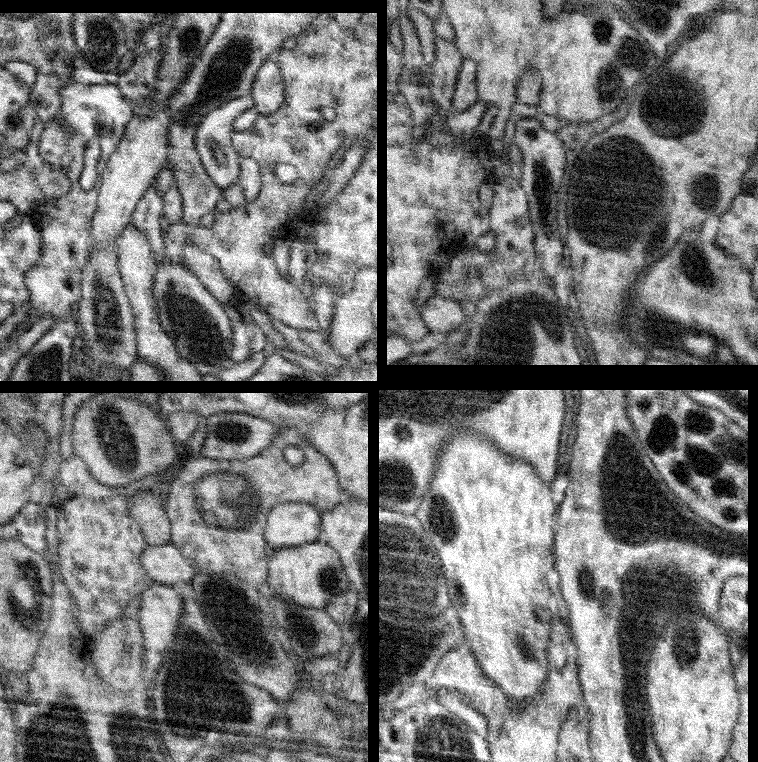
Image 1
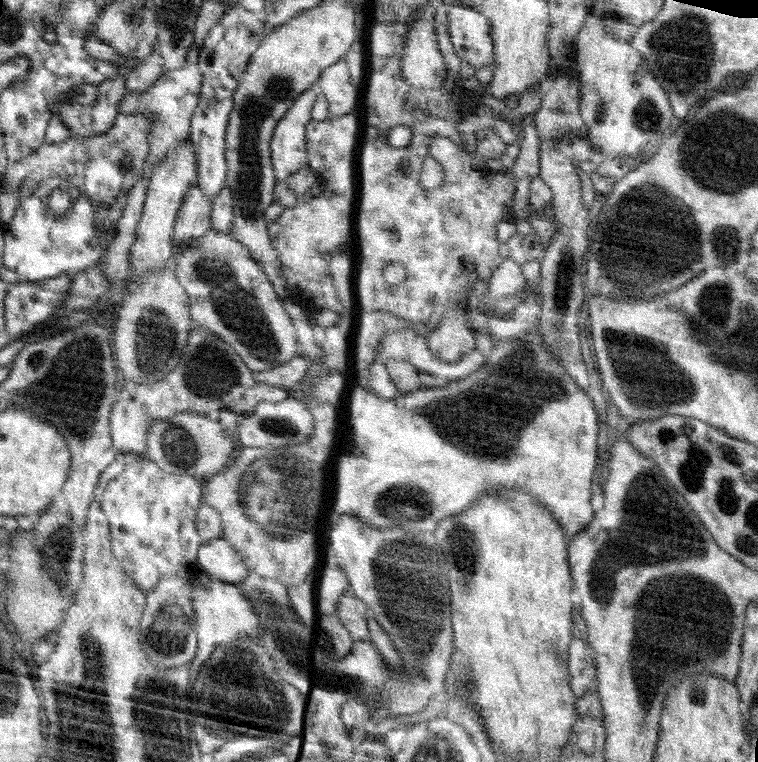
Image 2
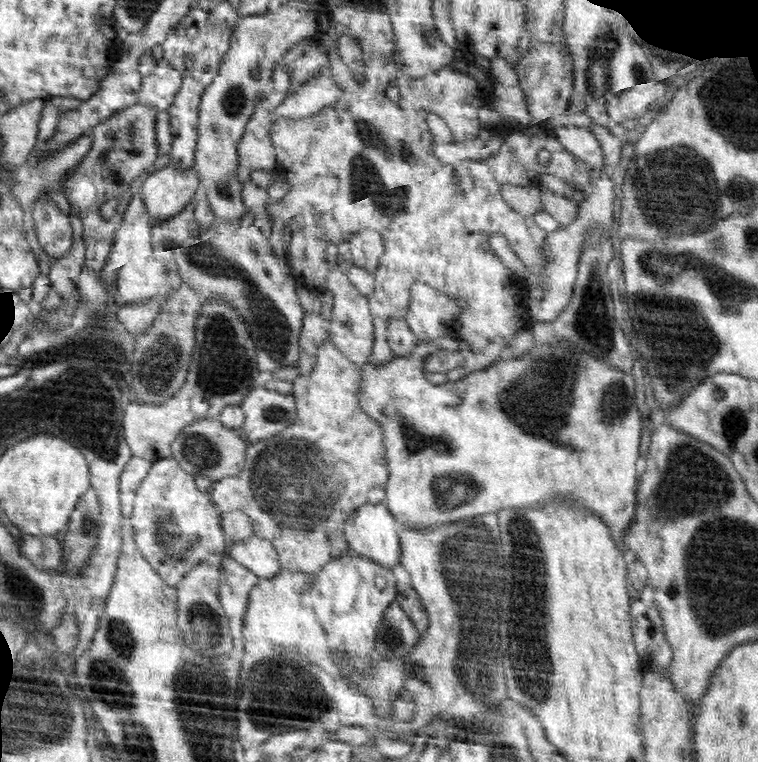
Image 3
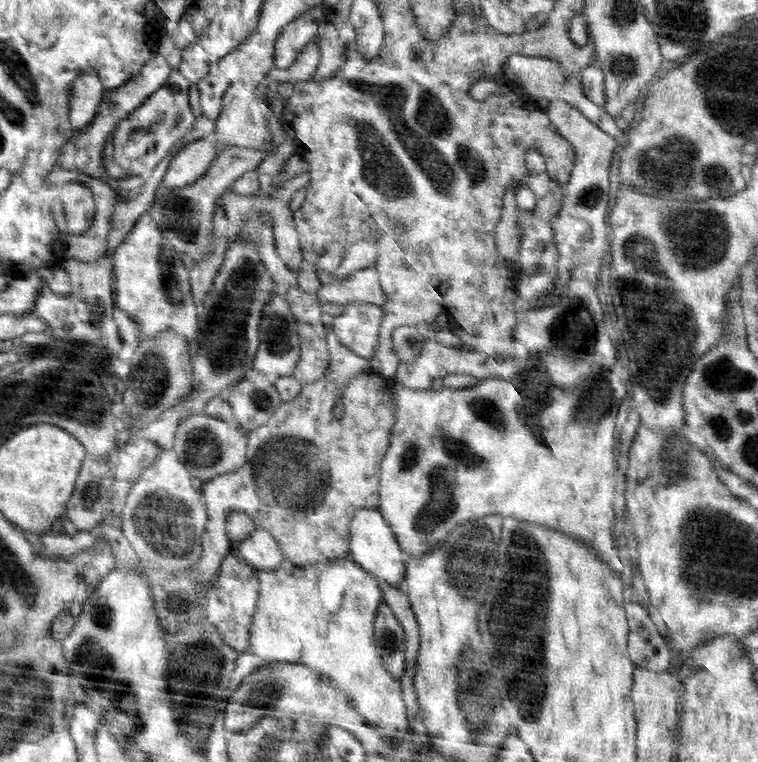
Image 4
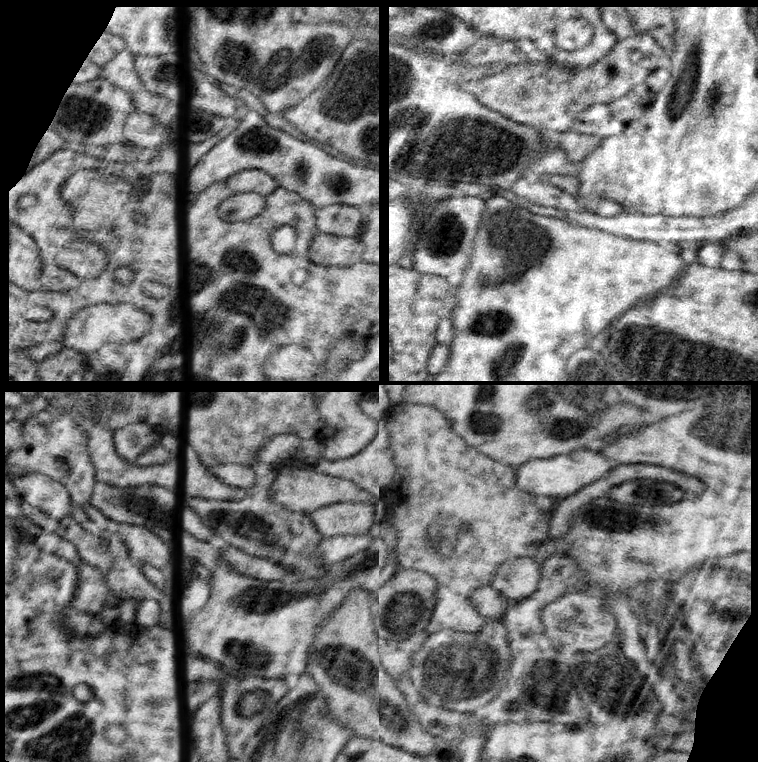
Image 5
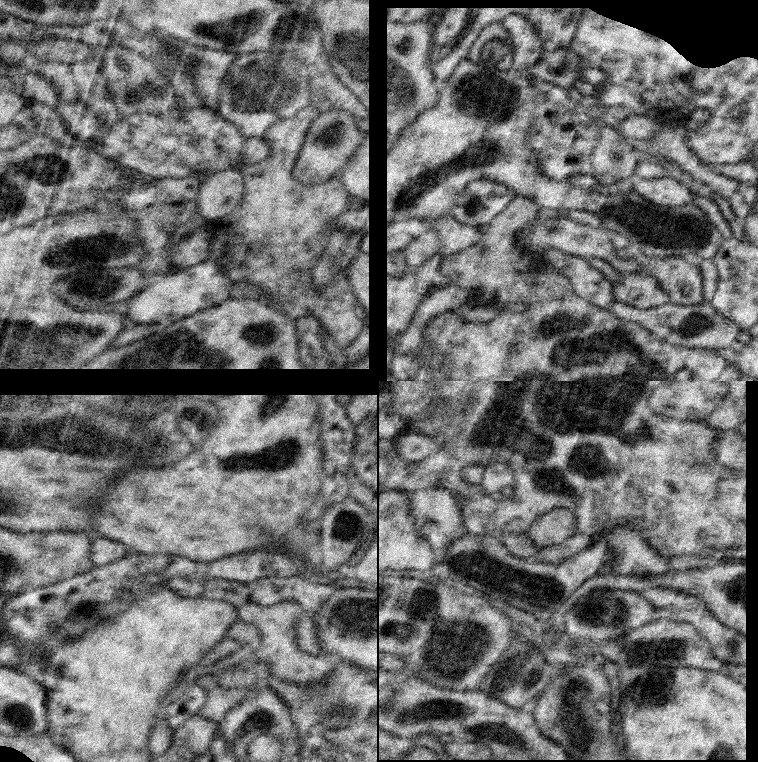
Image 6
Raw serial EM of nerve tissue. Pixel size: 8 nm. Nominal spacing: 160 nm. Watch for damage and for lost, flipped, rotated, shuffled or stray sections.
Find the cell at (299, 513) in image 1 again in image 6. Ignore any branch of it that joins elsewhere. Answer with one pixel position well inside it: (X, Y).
(184, 293)

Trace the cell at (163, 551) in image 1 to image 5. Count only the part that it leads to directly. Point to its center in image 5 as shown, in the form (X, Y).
(517, 577)

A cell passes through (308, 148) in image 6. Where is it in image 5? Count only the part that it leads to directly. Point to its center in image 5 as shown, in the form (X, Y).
(404, 605)

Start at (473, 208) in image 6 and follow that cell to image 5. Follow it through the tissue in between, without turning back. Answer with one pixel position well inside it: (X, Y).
(330, 550)

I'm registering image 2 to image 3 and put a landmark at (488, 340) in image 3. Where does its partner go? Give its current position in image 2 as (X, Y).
(447, 364)

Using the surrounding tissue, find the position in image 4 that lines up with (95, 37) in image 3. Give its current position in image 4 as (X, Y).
(124, 18)

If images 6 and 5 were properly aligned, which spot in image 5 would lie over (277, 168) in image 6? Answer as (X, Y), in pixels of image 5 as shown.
(463, 582)

